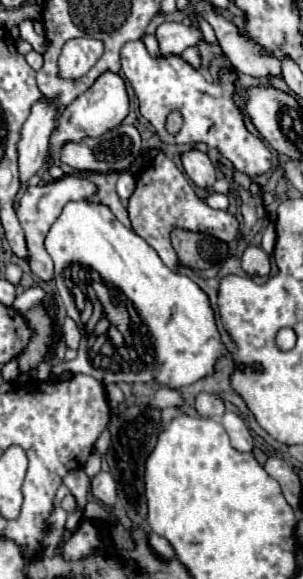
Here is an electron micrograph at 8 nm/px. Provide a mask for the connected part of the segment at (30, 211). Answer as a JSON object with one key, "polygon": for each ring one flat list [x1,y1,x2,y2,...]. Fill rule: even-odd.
{"polygon":[[64,176,62,180,56,180,56,182,50,182,50,184,38,184,38,186,28,186,22,194,22,198,18,200,18,206,16,206,16,214,18,214,18,220,22,224,22,230,24,230,24,236,26,236,26,248,28,248,28,264,30,264,30,270,36,278,40,280,52,280,54,276,54,266,52,266,52,260,48,256,48,252,44,250,44,238,50,230,50,226,54,224,54,220,60,216,62,212,62,206,70,200,86,200,90,198,92,194,96,192,96,186,84,178,76,178,76,176]]}

